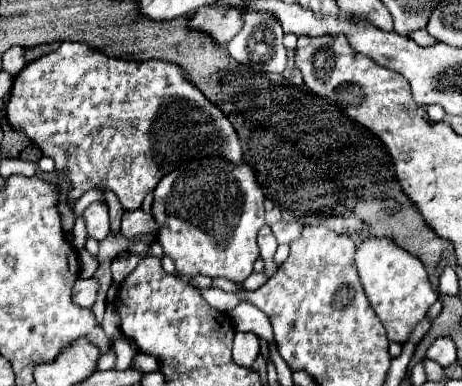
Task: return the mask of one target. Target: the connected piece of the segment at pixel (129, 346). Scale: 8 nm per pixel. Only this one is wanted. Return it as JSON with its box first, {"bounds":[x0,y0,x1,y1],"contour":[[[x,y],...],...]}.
{"bounds":[112,336,138,370],"contour":[[[120,336],[112,343],[116,354],[115,369],[125,370],[130,366],[132,359],[138,353],[135,343],[124,336]]]}

